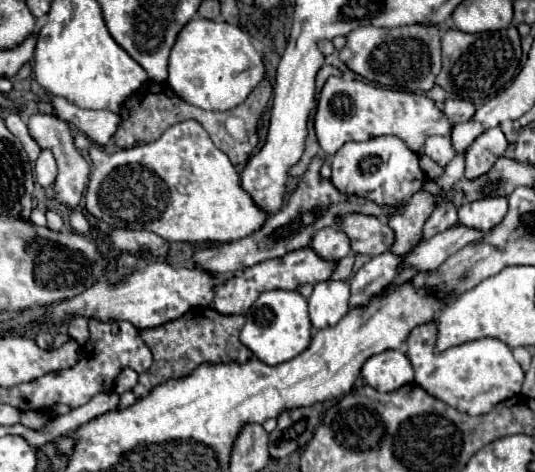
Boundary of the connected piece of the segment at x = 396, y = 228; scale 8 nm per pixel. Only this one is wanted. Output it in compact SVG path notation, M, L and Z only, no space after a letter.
M419 190L401 212L391 214L387 220L387 226L393 230L395 240L389 248L393 254L405 254L413 244L417 244L423 238L423 226L429 220L431 212L435 210L433 194L427 190Z

